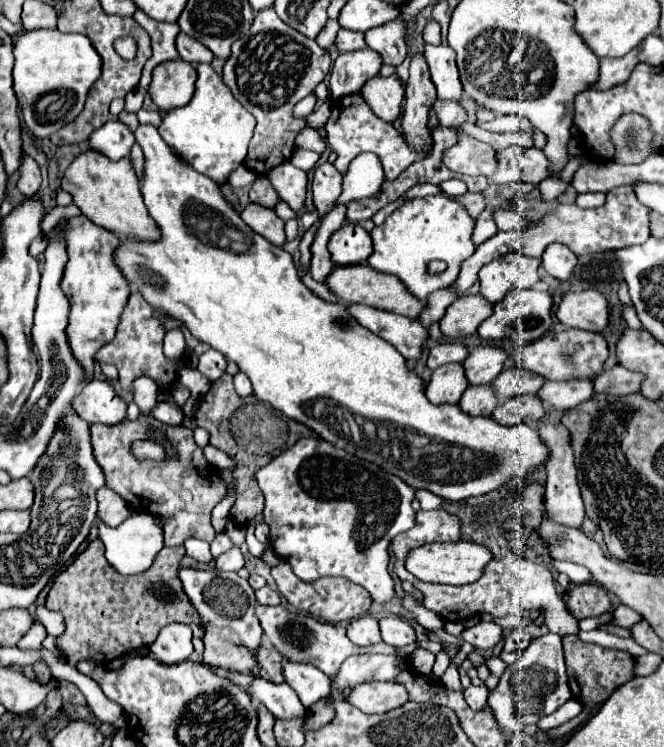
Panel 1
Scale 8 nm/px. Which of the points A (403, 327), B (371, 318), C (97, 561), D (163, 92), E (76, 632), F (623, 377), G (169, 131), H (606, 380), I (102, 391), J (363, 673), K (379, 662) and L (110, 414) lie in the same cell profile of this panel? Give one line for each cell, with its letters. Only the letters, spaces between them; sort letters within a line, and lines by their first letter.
A B
C E
D
F H
G
I L
J K

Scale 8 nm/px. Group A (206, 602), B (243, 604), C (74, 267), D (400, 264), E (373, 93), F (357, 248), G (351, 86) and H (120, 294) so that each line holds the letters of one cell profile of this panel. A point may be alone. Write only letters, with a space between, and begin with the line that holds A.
A B
C H
D
E
F
G

